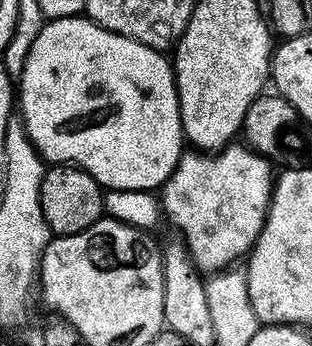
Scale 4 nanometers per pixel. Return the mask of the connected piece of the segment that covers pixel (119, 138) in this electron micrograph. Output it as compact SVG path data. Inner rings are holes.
M77 16L75 18L53 18L45 21L42 32L38 32L38 40L34 40L34 48L30 48L30 56L26 56L26 68L18 76L18 113L21 118L24 119L24 127L28 133L28 139L36 145L36 150L40 153L41 158L44 159L45 163L48 164L71 164L74 166L80 166L90 176L94 176L94 180L100 183L101 187L107 188L108 190L120 190L120 189L138 189L156 192L163 187L164 181L174 172L174 168L178 164L182 151L186 146L186 139L184 137L184 129L180 126L180 101L176 95L176 76L174 73L174 66L171 61L168 62L161 51L150 48L146 44L141 42L135 42L130 40L126 36L118 36L114 32L110 32L106 28L102 28L96 22L91 22L86 16Z

